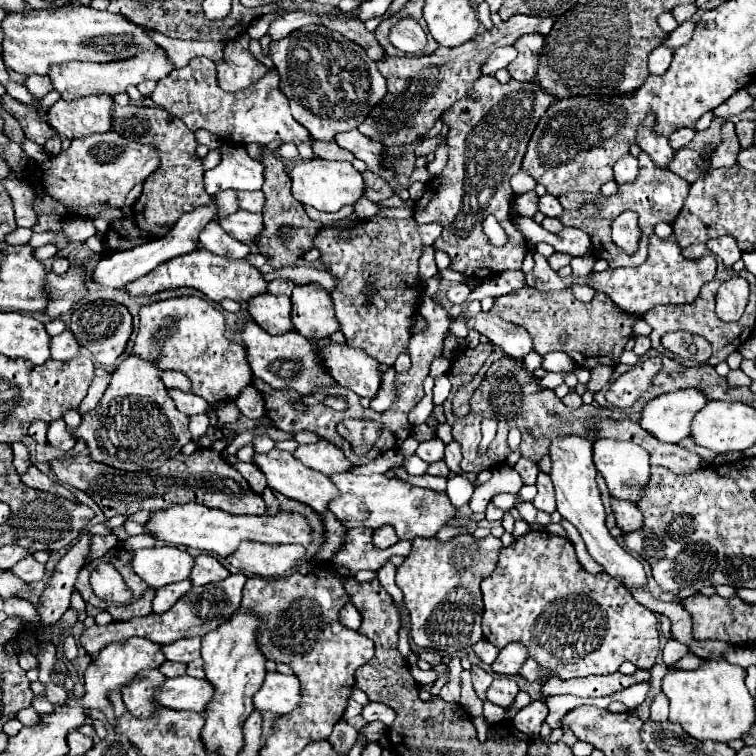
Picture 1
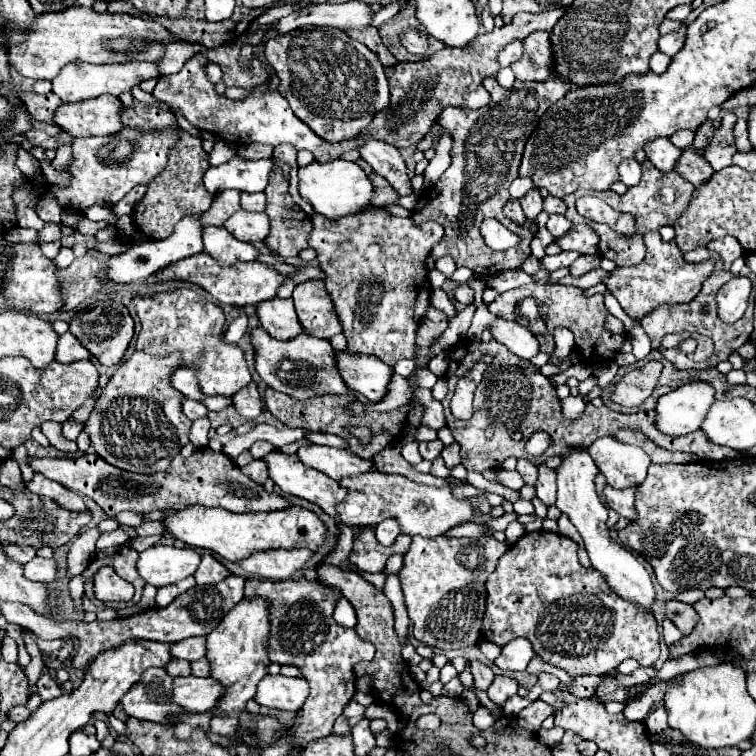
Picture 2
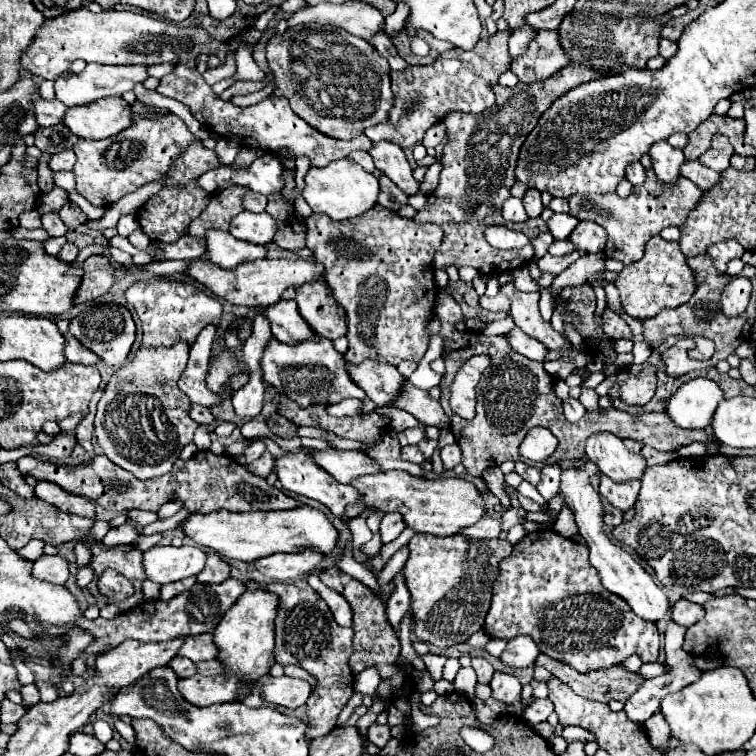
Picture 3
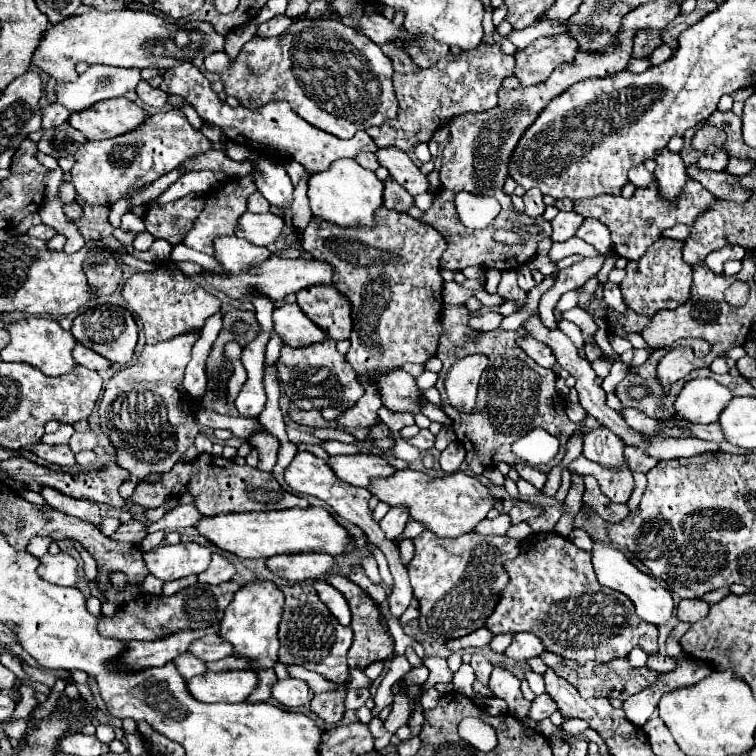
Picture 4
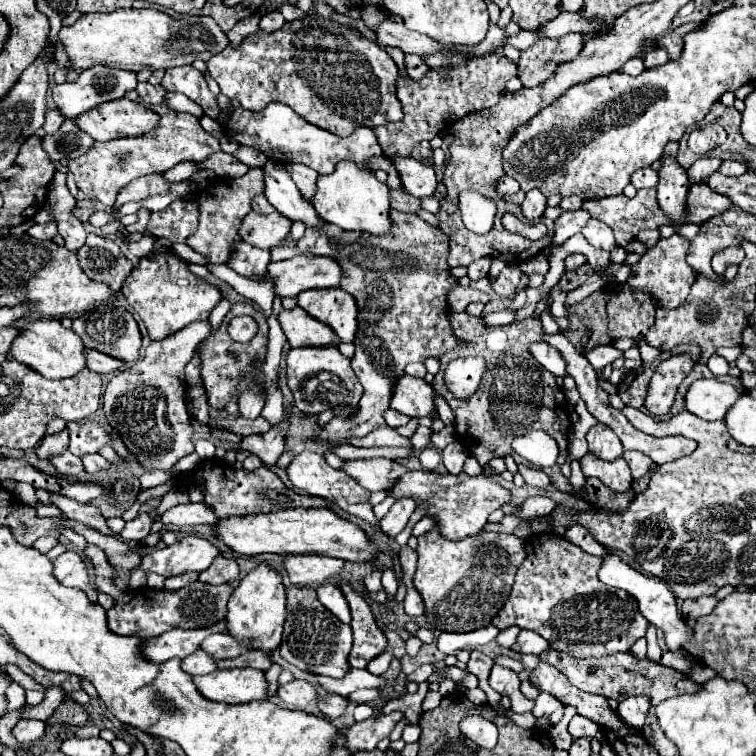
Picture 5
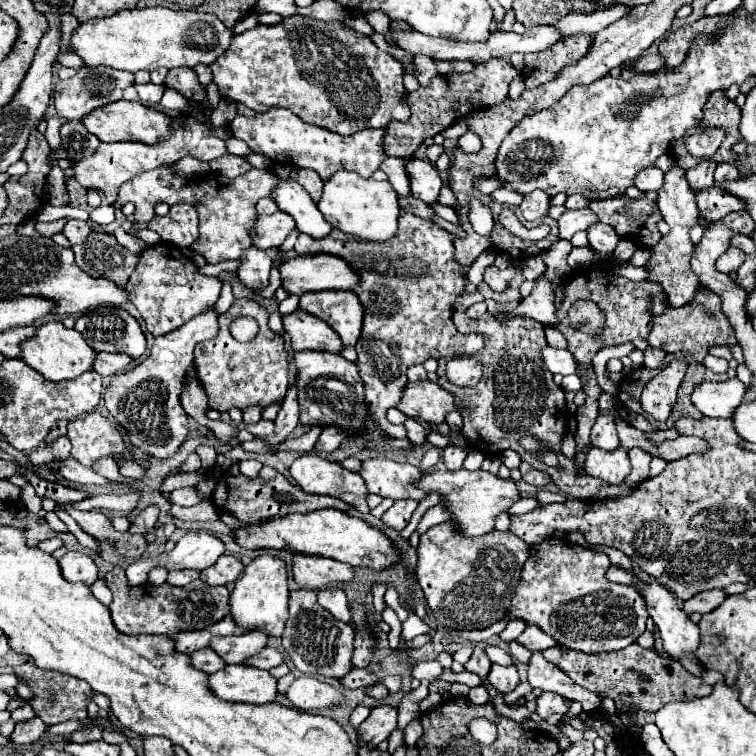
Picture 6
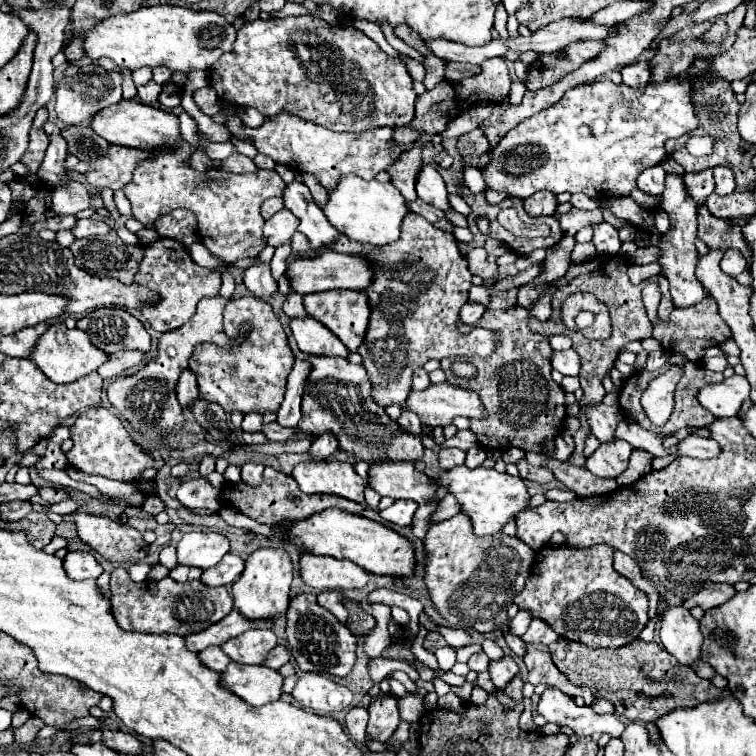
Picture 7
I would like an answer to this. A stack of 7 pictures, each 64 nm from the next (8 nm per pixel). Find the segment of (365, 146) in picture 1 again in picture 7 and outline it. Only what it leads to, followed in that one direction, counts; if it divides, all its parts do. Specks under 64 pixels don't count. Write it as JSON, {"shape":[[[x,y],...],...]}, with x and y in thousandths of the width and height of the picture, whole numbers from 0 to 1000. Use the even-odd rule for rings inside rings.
{"shape":[[[561,217],[558,225],[550,233],[550,257],[553,257],[556,265],[571,270],[574,275],[595,278],[593,254],[590,254],[587,238],[579,230],[579,225],[571,222],[571,220],[566,220],[566,217]]]}

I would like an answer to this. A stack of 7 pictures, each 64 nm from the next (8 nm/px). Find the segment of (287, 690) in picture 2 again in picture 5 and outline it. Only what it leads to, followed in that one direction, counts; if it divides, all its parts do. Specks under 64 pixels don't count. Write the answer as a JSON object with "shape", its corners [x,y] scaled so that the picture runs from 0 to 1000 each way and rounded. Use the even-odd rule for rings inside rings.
{"shape":[[[389,897],[386,902],[368,907],[365,918],[373,929],[378,929],[381,934],[389,934],[394,939],[402,939],[407,931],[418,931],[423,923],[421,907],[410,905],[405,899],[397,899],[397,897]]]}

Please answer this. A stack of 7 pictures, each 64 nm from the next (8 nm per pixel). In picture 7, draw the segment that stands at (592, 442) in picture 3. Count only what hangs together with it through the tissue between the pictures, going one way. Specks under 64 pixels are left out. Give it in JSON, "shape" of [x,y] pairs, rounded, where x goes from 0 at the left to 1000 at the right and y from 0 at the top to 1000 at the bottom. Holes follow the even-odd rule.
{"shape":[[[788,534],[788,537],[780,537],[775,545],[778,545],[778,558],[780,558],[780,563],[783,563],[783,574],[786,574],[796,587],[815,582],[812,569],[815,569],[817,558],[825,553],[820,537]]]}

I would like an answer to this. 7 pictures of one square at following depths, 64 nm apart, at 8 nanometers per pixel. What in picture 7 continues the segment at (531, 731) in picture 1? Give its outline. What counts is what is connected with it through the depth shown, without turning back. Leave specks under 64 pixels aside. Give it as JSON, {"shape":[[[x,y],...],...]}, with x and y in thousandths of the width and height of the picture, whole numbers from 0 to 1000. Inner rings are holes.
{"shape":[[[735,910],[720,913],[712,929],[712,942],[733,958],[754,960],[767,974],[783,971],[807,971],[810,976],[820,976],[825,968],[825,955],[815,944],[788,944],[778,934],[762,934],[754,921],[746,921]]]}

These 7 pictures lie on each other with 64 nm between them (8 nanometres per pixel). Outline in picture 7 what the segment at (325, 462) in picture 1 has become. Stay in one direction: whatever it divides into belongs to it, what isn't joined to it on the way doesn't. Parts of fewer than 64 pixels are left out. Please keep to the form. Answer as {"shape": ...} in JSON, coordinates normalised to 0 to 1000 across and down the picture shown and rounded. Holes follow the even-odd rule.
{"shape":[[[505,608],[489,614],[487,643],[497,648],[503,656],[516,656],[521,661],[542,659],[553,664],[545,704],[550,712],[561,712],[563,701],[569,698],[566,677],[577,672],[577,664],[571,664],[577,643],[569,638],[569,632],[561,624],[553,624],[548,619],[548,611]]]}

